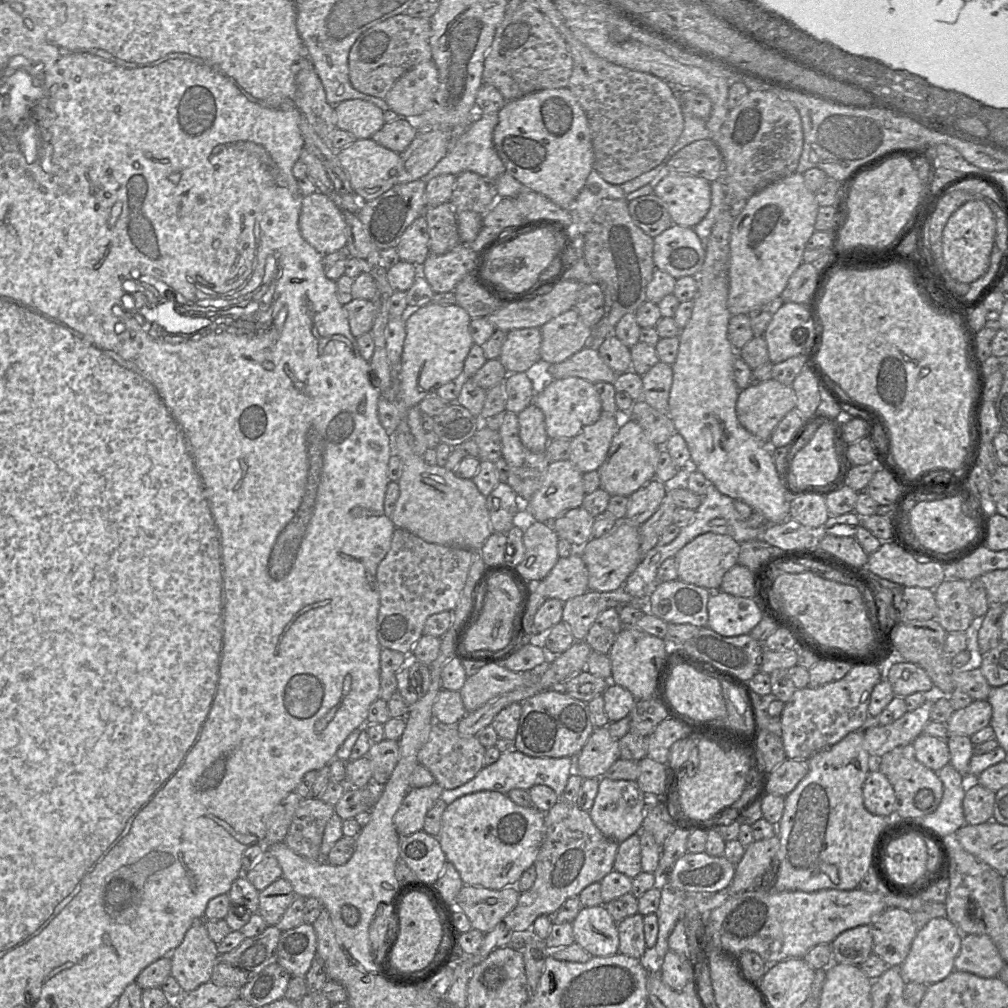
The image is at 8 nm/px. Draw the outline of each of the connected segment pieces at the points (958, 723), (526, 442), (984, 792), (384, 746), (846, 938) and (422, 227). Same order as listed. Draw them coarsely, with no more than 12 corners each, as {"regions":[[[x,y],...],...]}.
{"regions":[[[973,700],[955,710],[949,735],[971,736],[990,725],[992,706]],[[532,402],[517,414],[523,445],[545,452],[550,439]],[[969,781],[962,801],[966,823],[992,820],[996,792]],[[399,741],[372,744],[372,782],[385,785],[399,761]],[[869,925],[842,932],[833,962],[860,966],[873,953]],[[416,218],[402,234],[401,260],[421,267],[430,254],[428,224]]]}

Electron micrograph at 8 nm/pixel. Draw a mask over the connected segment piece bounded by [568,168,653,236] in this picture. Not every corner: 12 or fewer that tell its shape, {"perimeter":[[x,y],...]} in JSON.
{"perimeter":[[593,168],[568,208],[575,233],[584,236],[603,199],[630,202],[652,193],[647,184],[625,195]]}

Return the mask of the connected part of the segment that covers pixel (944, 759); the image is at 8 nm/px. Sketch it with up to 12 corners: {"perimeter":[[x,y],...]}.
{"perimeter":[[921,733],[916,759],[935,772],[950,763],[946,739]]}

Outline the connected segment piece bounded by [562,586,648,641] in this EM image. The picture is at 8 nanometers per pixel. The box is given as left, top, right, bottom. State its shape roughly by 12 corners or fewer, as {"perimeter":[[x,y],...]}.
{"perimeter":[[622,587],[587,591],[563,603],[562,622],[584,641],[608,608],[648,611],[648,596]]}

